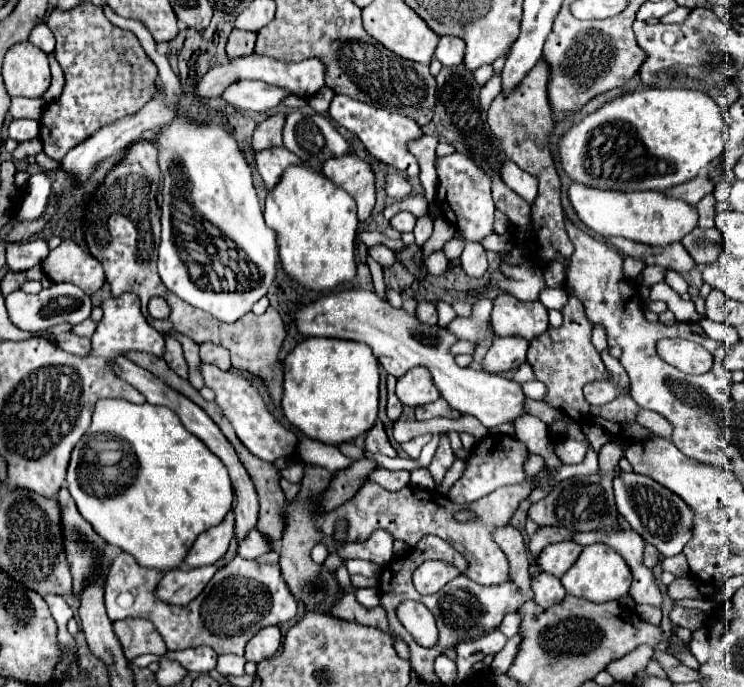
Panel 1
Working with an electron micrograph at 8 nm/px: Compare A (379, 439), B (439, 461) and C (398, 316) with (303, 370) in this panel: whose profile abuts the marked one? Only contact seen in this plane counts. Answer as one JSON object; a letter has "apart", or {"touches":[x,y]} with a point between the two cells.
{"A":{"touches":[370,428]},"B":"apart","C":{"touches":[350,340]}}

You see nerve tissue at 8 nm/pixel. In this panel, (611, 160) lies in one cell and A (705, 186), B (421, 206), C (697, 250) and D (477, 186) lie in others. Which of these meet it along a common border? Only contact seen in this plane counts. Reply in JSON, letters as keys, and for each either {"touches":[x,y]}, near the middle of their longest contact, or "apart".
{"A":{"touches":[687,181]},"B":"apart","C":"apart","D":"apart"}

